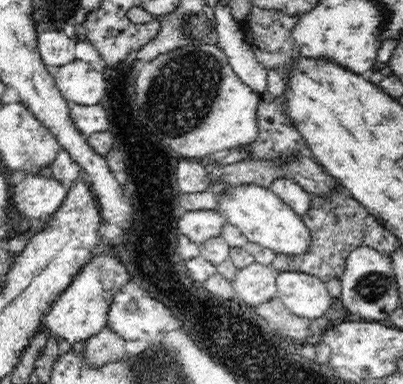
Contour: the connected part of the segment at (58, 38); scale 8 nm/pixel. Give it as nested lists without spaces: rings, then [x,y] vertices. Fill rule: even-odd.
[[[43,31],[37,35],[37,46],[44,66],[61,67],[75,61],[77,40],[70,40],[63,31]]]

